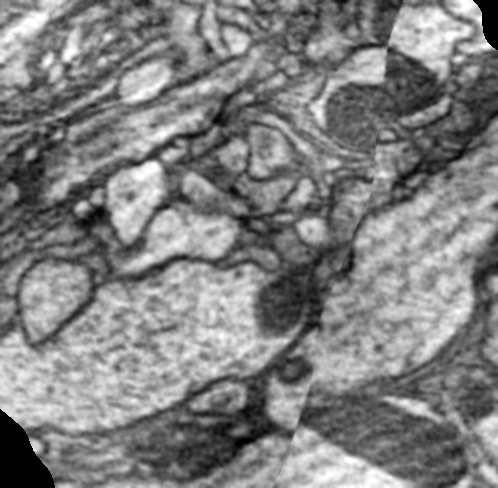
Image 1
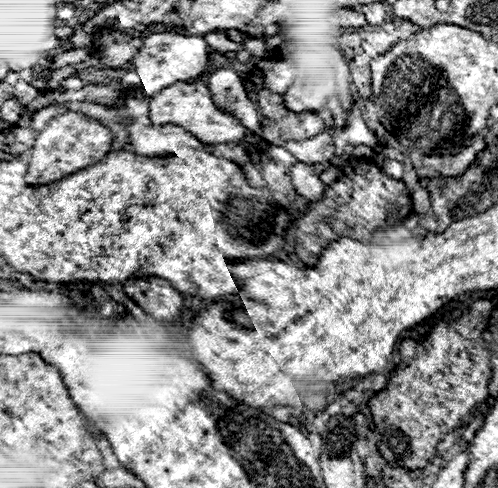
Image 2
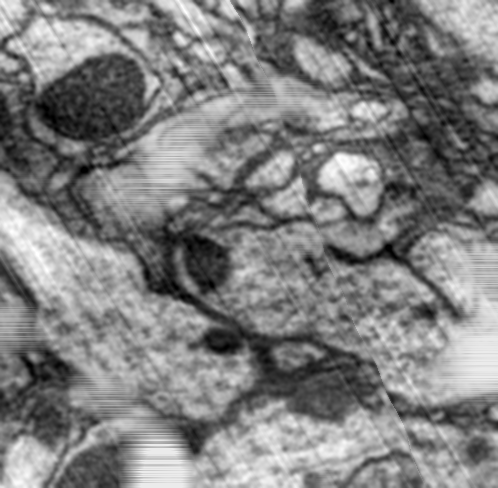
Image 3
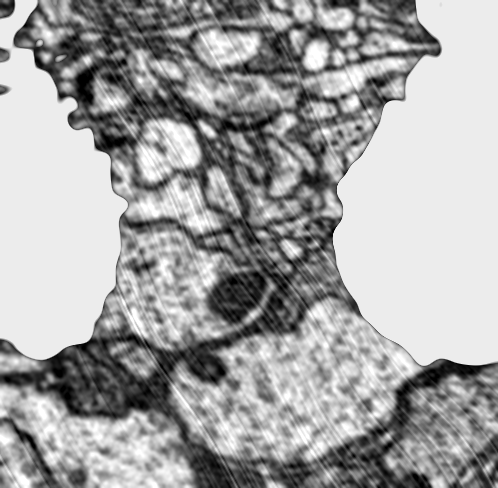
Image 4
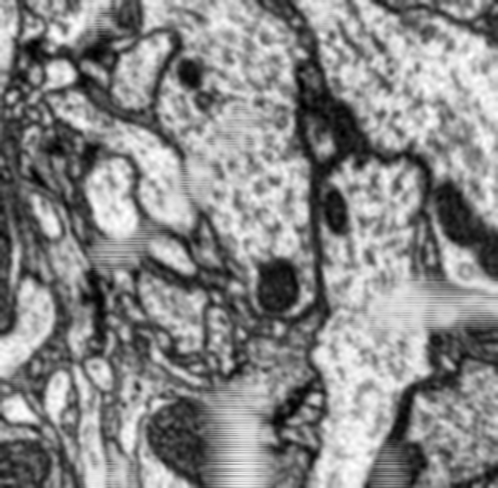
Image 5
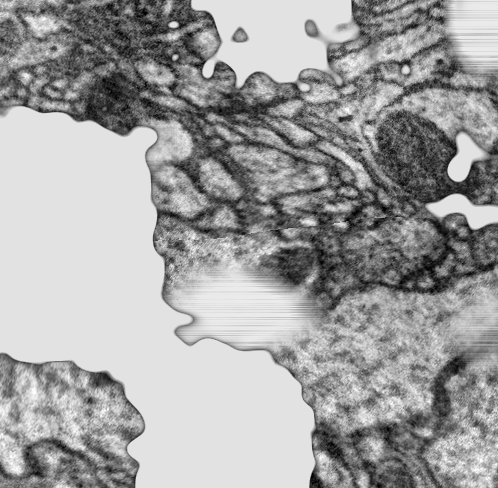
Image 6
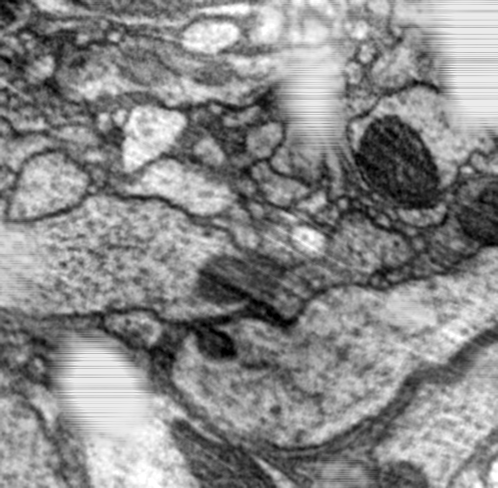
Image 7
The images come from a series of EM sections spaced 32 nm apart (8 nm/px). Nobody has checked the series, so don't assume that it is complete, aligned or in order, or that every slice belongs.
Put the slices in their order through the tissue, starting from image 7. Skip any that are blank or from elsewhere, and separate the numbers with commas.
7, 1, 2, 4, 3, 6, 5

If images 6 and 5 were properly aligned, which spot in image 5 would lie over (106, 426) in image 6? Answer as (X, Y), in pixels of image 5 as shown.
(372, 42)

